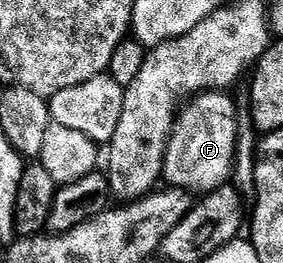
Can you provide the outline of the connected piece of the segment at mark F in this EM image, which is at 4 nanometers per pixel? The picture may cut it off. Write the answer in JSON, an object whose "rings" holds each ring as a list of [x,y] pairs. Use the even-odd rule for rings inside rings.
{"rings":[[[210,90],[194,95],[180,109],[170,135],[162,172],[164,183],[194,194],[208,194],[222,187],[234,173],[240,135],[237,104],[229,94]]]}

